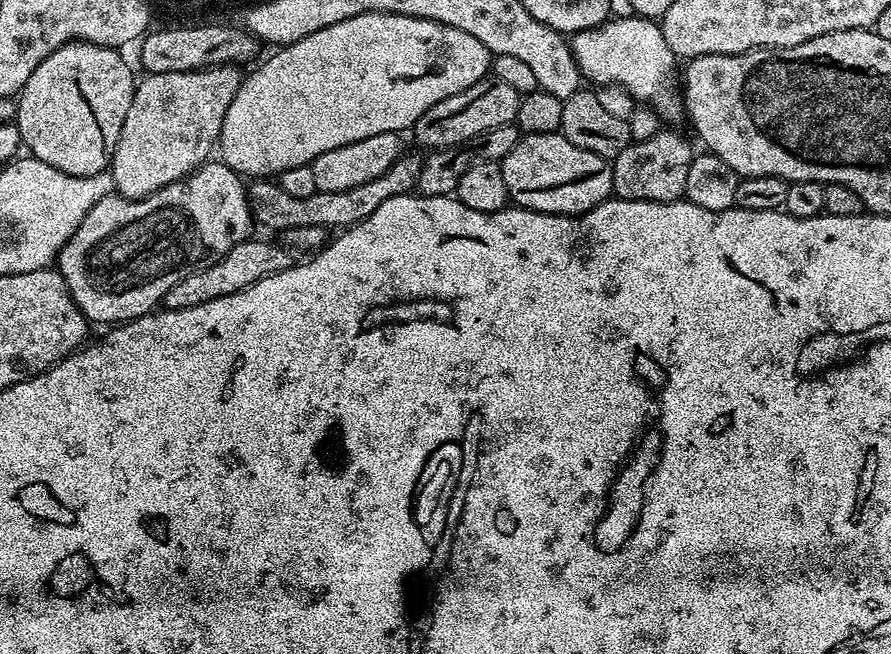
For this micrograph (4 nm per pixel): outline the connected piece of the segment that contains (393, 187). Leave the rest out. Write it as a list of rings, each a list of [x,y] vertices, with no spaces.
[[[401,154],[386,170],[386,174],[378,174],[374,182],[362,182],[362,186],[354,186],[350,190],[334,190],[333,192],[315,192],[310,198],[302,198],[282,190],[282,186],[272,178],[256,178],[247,185],[248,206],[252,210],[252,219],[257,225],[265,224],[268,228],[280,228],[287,230],[292,228],[308,227],[316,225],[328,230],[351,228],[353,224],[360,224],[382,202],[386,202],[395,196],[403,196],[413,191],[420,175],[422,160],[416,156]]]

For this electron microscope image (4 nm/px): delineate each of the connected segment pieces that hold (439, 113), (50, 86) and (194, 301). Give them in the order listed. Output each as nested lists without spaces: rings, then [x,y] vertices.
[[[489,74],[483,80],[474,82],[474,86],[462,90],[462,94],[454,94],[438,102],[438,106],[430,106],[430,110],[418,118],[414,135],[417,142],[425,144],[428,150],[455,148],[465,142],[475,141],[491,128],[513,123],[518,114],[520,98],[521,93],[516,92],[514,86]]]
[[[64,44],[54,50],[54,54],[47,56],[38,70],[30,74],[30,78],[26,78],[16,100],[17,116],[14,123],[20,131],[23,147],[32,148],[31,155],[35,159],[71,176],[93,176],[109,167],[116,143],[122,134],[126,110],[130,110],[132,95],[136,92],[132,68],[120,55],[115,48],[97,44]]]
[[[249,238],[238,242],[224,256],[219,257],[203,266],[190,270],[186,278],[182,278],[170,290],[166,290],[162,304],[164,308],[185,308],[198,306],[202,302],[210,302],[214,298],[222,298],[226,294],[234,294],[238,290],[246,290],[254,282],[262,278],[270,278],[270,274],[278,274],[291,268],[294,263],[291,247],[283,243],[275,244],[272,240],[255,240]]]

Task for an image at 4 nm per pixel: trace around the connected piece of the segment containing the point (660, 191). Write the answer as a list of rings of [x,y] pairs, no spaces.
[[[659,130],[645,141],[633,140],[611,161],[612,190],[621,200],[649,200],[650,202],[674,202],[681,199],[686,190],[686,170],[690,166],[694,149],[684,136],[676,132]]]

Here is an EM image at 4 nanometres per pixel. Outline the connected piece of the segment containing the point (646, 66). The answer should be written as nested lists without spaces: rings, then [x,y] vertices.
[[[638,15],[609,18],[597,28],[583,28],[571,37],[572,53],[585,81],[621,84],[636,102],[647,102],[661,121],[682,116],[682,88],[678,83],[678,58],[670,50],[663,27]]]

